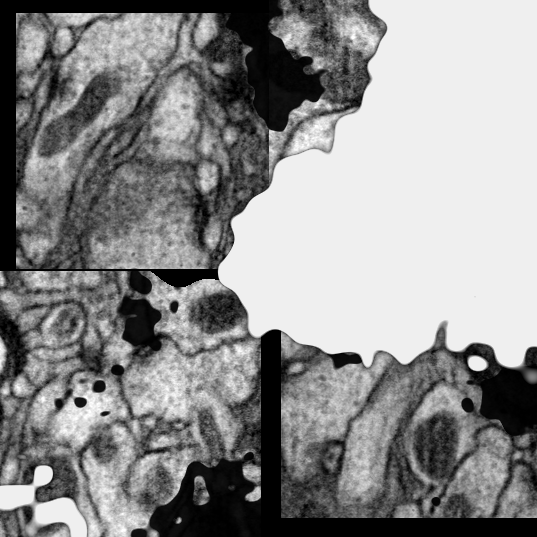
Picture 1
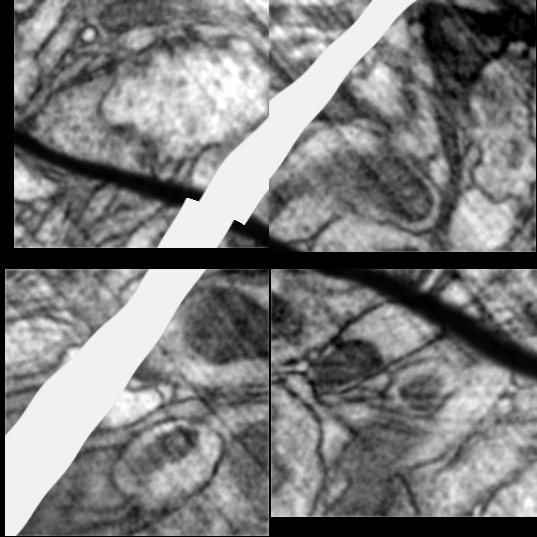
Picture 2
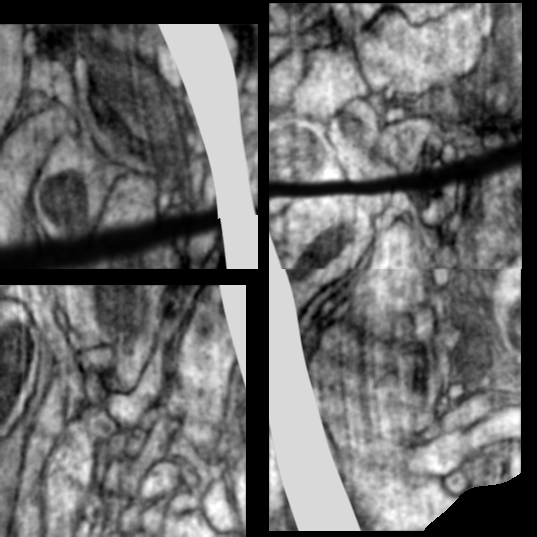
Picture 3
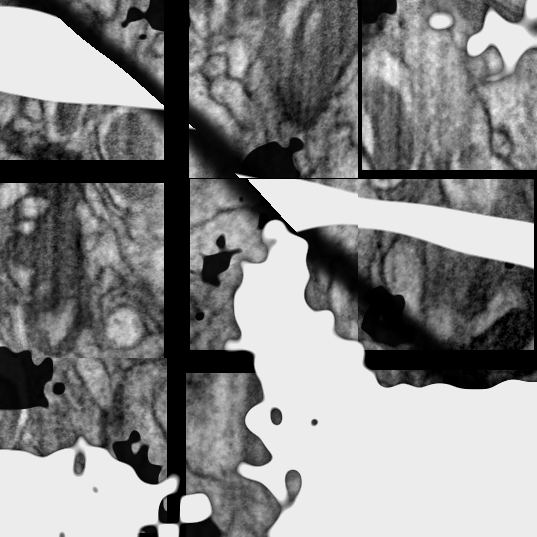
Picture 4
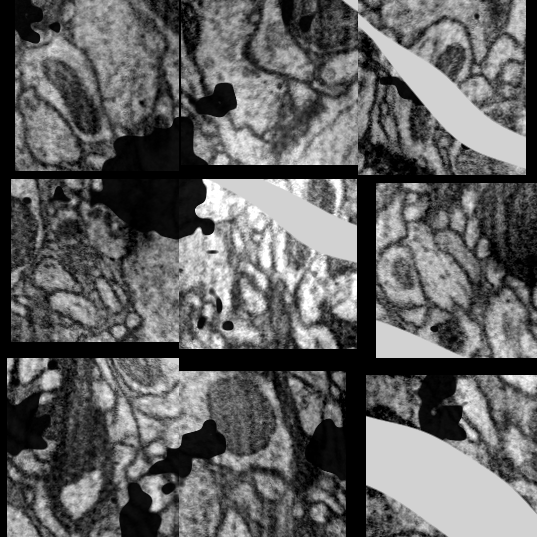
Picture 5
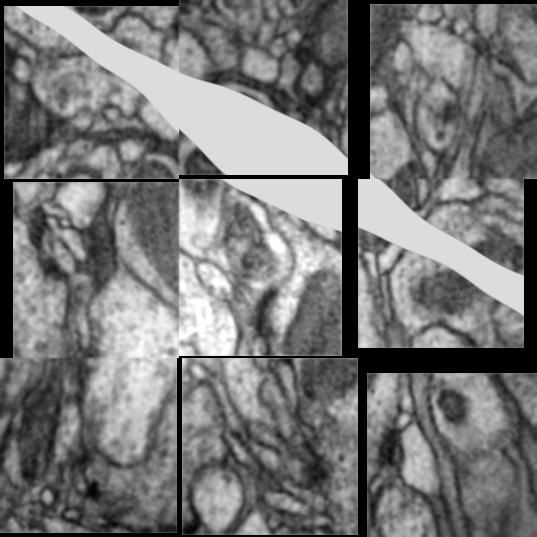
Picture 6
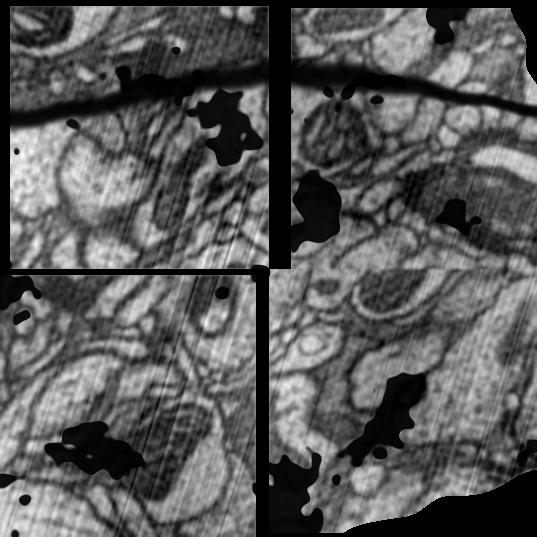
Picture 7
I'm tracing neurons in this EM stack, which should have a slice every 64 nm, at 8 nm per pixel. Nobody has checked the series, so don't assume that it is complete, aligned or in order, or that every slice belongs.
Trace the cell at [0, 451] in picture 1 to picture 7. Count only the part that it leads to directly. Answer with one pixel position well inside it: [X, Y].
[379, 195]

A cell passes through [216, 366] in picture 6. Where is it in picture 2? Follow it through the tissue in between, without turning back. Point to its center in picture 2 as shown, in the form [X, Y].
[184, 168]

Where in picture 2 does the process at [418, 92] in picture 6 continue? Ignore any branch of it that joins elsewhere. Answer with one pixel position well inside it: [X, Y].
[445, 350]

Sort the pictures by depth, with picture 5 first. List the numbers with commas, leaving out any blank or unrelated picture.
5, 4, 7, 1, 3, 2, 6

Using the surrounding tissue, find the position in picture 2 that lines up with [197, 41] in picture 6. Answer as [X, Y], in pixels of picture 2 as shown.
[500, 245]

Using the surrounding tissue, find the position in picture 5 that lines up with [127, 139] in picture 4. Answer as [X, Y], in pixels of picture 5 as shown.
[476, 162]

